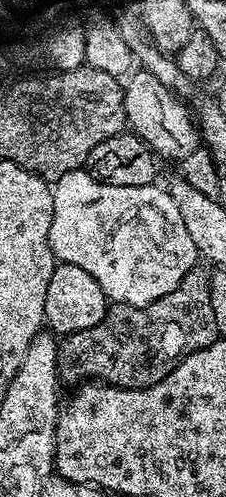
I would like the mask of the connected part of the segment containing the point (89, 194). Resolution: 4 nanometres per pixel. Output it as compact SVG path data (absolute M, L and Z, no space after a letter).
M84 168L56 178L52 186L53 214L49 232L54 258L67 265L83 267L83 271L103 287L106 298L119 305L150 305L175 291L183 278L194 272L196 265L193 264L199 261L199 254L168 188L159 186L157 183L143 187L108 185L96 181Z

